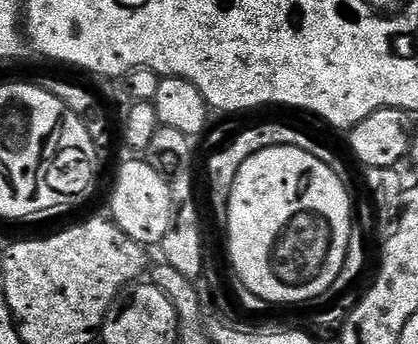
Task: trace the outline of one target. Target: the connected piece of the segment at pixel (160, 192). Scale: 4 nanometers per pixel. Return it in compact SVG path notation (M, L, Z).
M147 160L128 161L117 171L116 186L112 189L112 213L110 212L110 217L122 232L130 235L130 239L134 239L138 244L145 247L159 246L163 242L166 231L170 231L173 212L172 186L169 178L162 176L158 171L154 171L154 167L150 167Z

